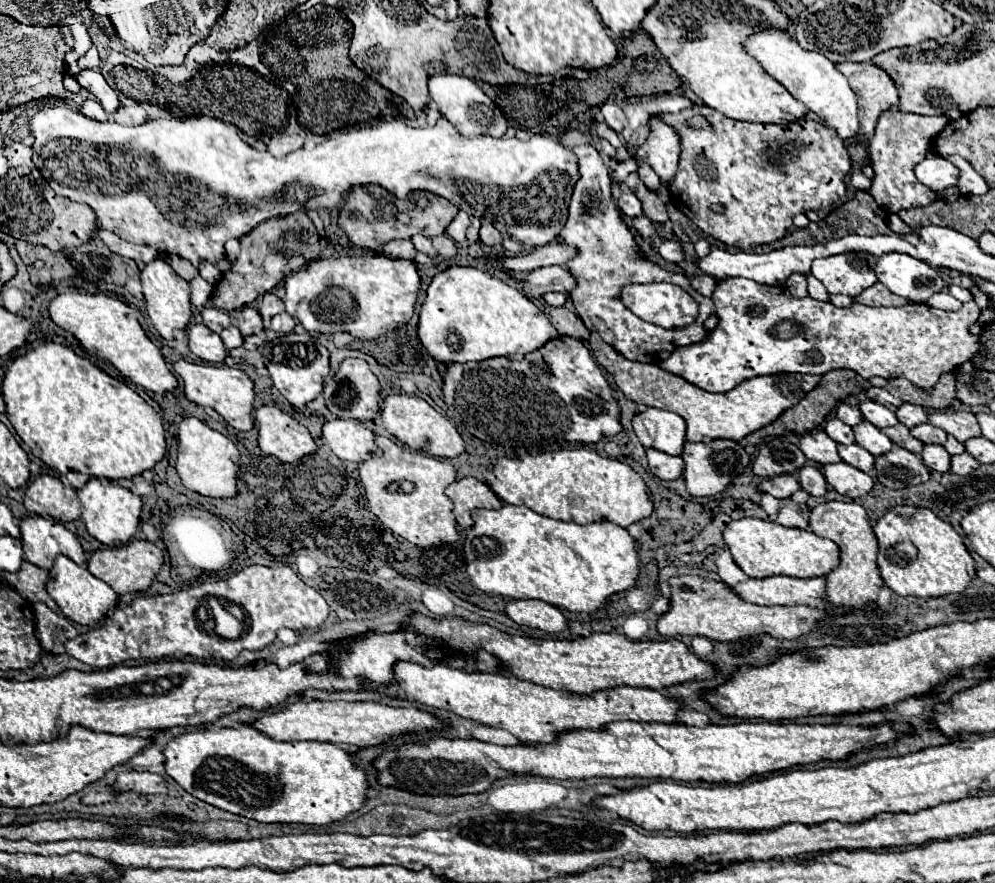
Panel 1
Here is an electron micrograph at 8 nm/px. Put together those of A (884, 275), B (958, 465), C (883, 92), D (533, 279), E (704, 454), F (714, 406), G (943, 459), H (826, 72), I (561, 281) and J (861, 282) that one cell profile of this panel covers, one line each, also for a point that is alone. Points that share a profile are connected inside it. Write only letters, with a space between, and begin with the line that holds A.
A
B
C
D I
E
F
G
H
J

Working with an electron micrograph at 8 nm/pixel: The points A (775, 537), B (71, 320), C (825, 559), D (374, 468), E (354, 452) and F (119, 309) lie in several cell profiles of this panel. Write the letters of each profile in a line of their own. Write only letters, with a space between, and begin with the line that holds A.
A C
B F
D
E

